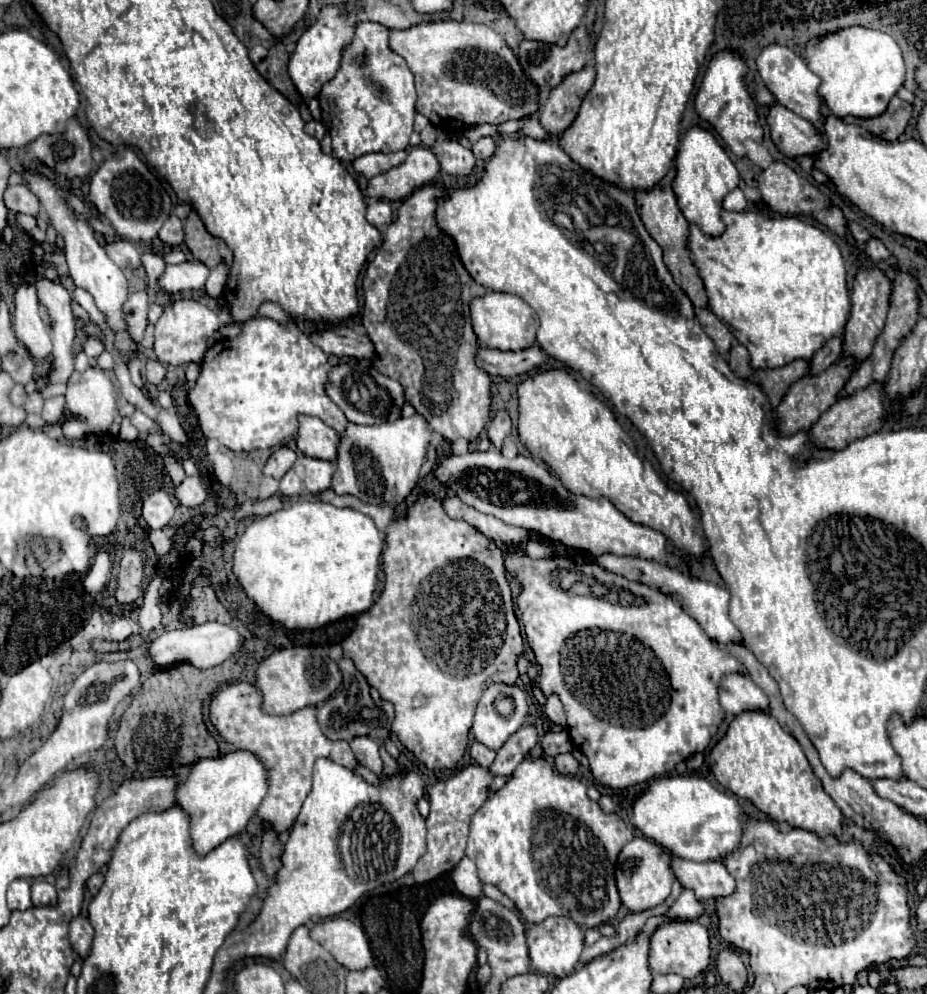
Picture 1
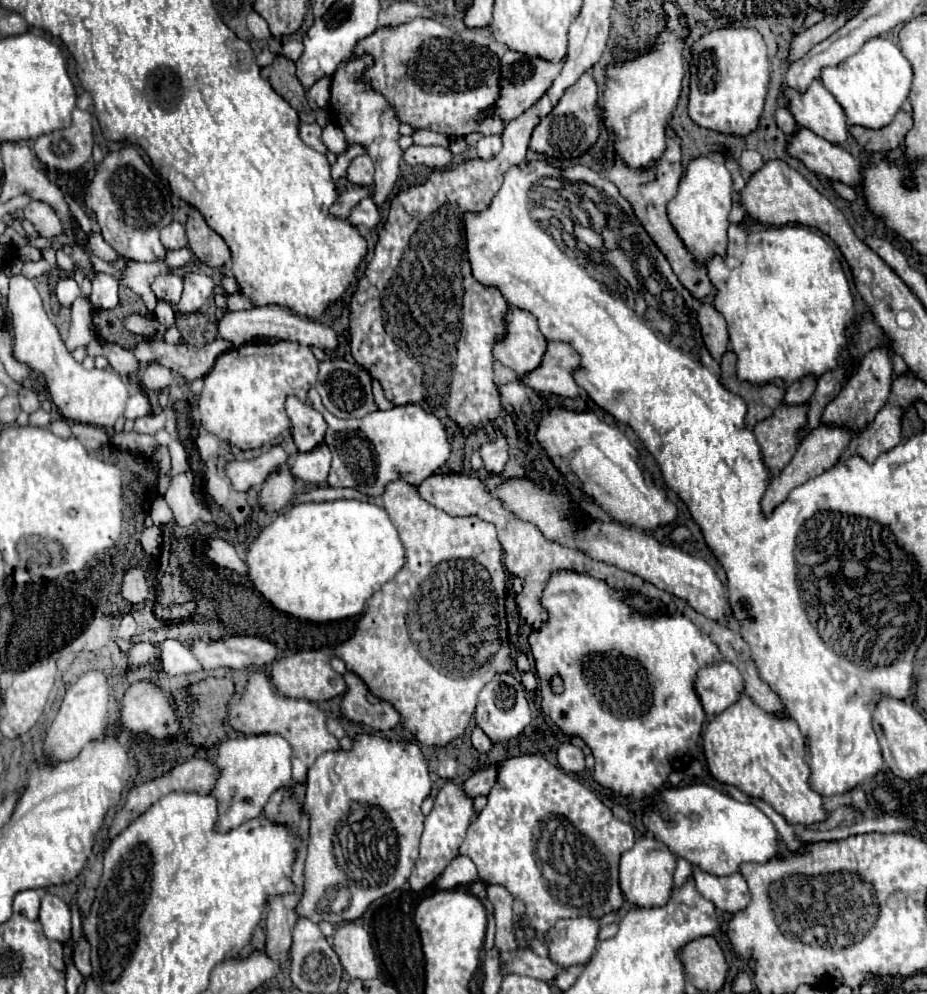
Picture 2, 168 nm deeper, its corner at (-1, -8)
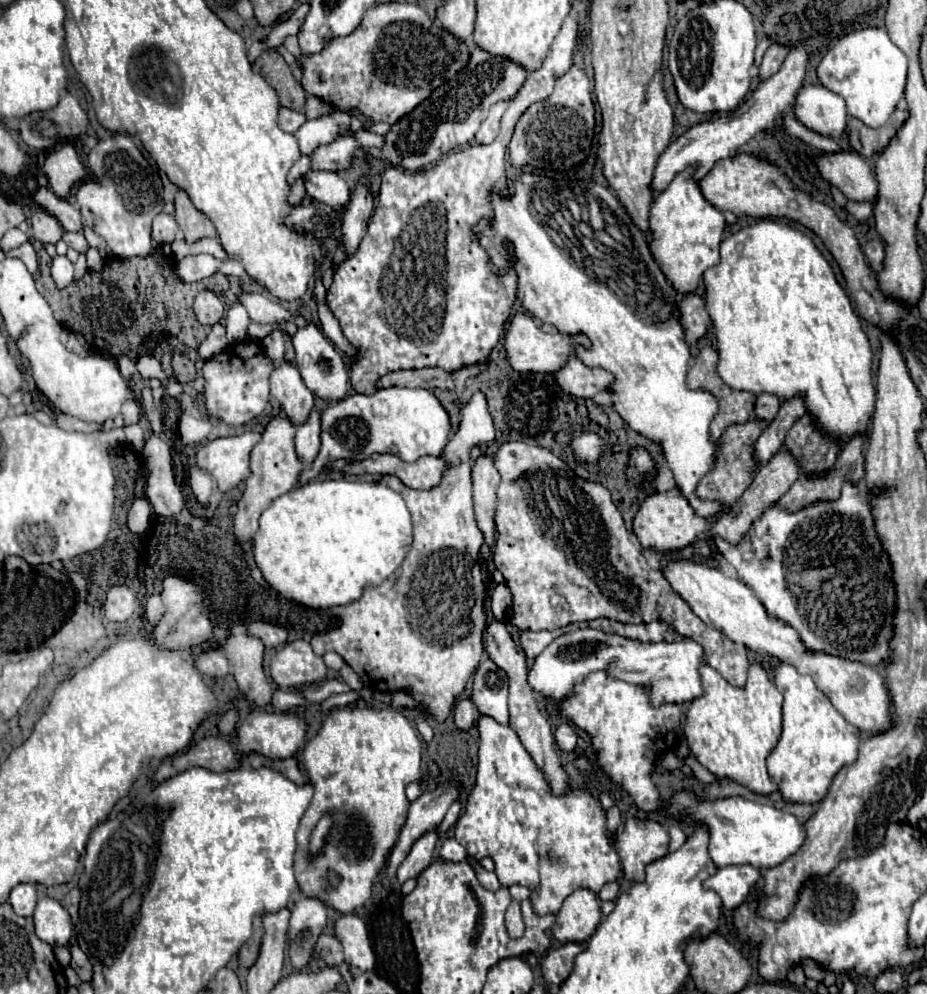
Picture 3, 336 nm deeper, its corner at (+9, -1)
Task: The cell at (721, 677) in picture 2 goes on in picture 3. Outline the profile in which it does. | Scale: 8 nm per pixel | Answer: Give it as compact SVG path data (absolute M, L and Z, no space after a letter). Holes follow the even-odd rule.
M577 629L571 633L563 633L551 641L551 645L541 651L531 669L529 669L529 685L555 701L563 701L571 697L577 683L581 683L593 671L607 671L609 677L639 685L649 693L651 705L659 707L663 703L689 703L693 697L703 693L697 667L701 661L701 645L689 639L681 641L659 641L659 643L641 643L615 633L603 633L599 629Z

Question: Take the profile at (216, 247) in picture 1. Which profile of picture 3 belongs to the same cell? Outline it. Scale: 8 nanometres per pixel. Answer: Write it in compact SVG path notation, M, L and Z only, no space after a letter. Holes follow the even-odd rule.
M181 189L175 193L175 219L181 231L185 233L187 243L195 243L203 237L217 235L213 221L207 215L203 215L199 209L195 209L189 195Z

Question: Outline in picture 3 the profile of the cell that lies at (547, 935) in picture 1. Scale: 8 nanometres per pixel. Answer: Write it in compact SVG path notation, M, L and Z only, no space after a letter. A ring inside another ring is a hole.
M577 889L571 893L557 913L553 937L561 943L587 941L601 921L601 901L591 889Z

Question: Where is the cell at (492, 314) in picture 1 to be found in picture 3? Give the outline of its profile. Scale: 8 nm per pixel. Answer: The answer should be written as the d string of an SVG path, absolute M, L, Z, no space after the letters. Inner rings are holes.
M519 313L511 319L511 325L509 325L509 331L505 335L505 345L503 347L507 351L511 367L519 373L527 373L527 371L531 371L531 373L557 373L567 363L567 359L571 355L575 355L575 349L579 345L589 349L591 341L583 333L577 333L577 335L543 333L529 315Z

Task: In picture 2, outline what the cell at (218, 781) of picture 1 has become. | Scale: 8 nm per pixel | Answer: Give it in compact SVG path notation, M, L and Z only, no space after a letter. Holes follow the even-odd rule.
M277 734L239 736L221 742L215 766L219 768L219 778L215 788L209 792L217 798L219 816L215 830L231 832L247 820L259 818L269 796L291 782L291 746Z

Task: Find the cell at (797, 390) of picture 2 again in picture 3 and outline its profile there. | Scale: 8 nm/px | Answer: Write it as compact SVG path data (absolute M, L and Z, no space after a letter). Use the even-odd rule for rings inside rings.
M763 393L755 399L755 419L759 421L773 421L773 417L777 415L781 407L781 401L775 395Z

